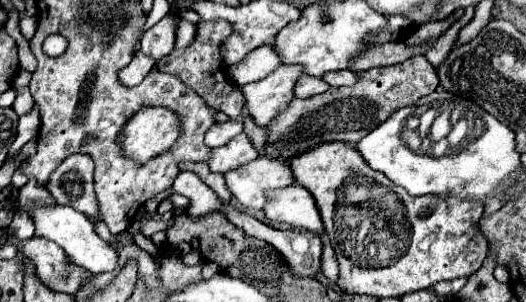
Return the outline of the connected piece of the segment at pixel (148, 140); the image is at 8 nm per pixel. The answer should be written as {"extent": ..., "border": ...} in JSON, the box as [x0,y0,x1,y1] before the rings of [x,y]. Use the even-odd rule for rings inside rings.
{"extent":[120,107,180,161],"border":[[[146,107],[126,123],[120,143],[126,157],[146,161],[168,151],[172,143],[176,143],[178,133],[180,119],[174,111],[164,107]]]}

